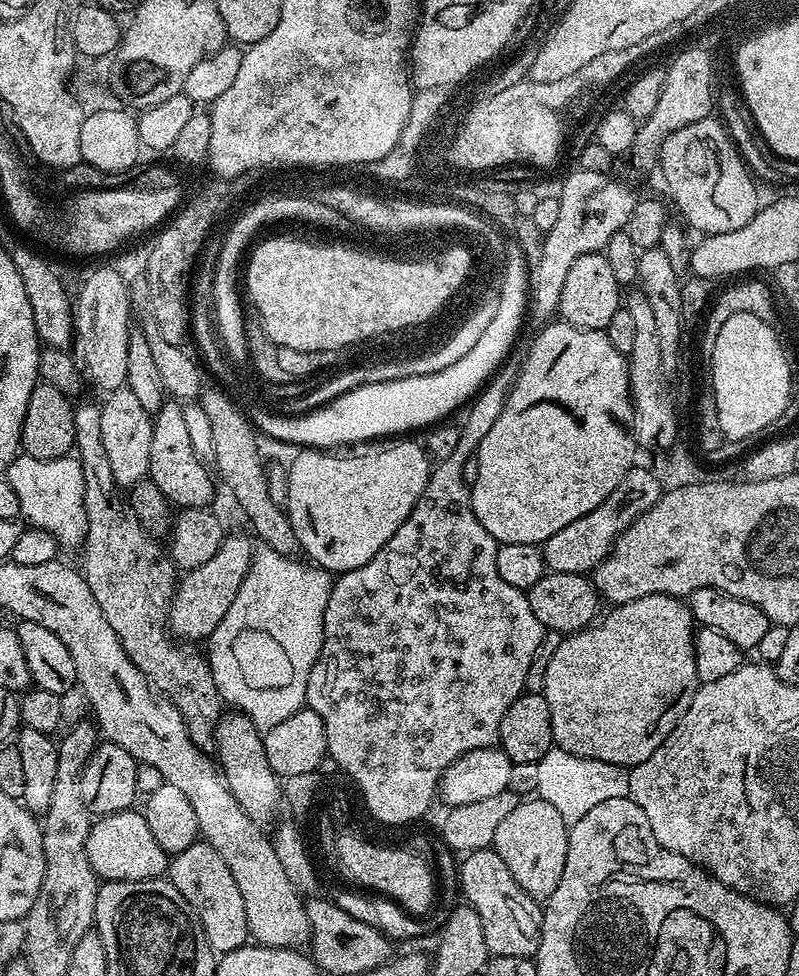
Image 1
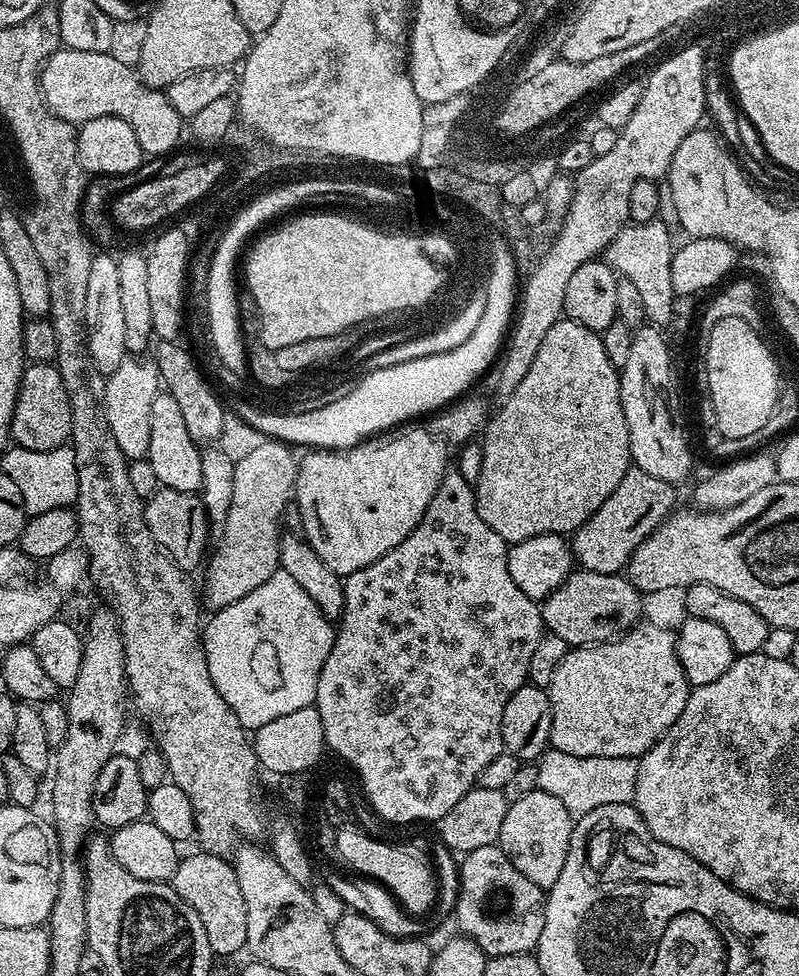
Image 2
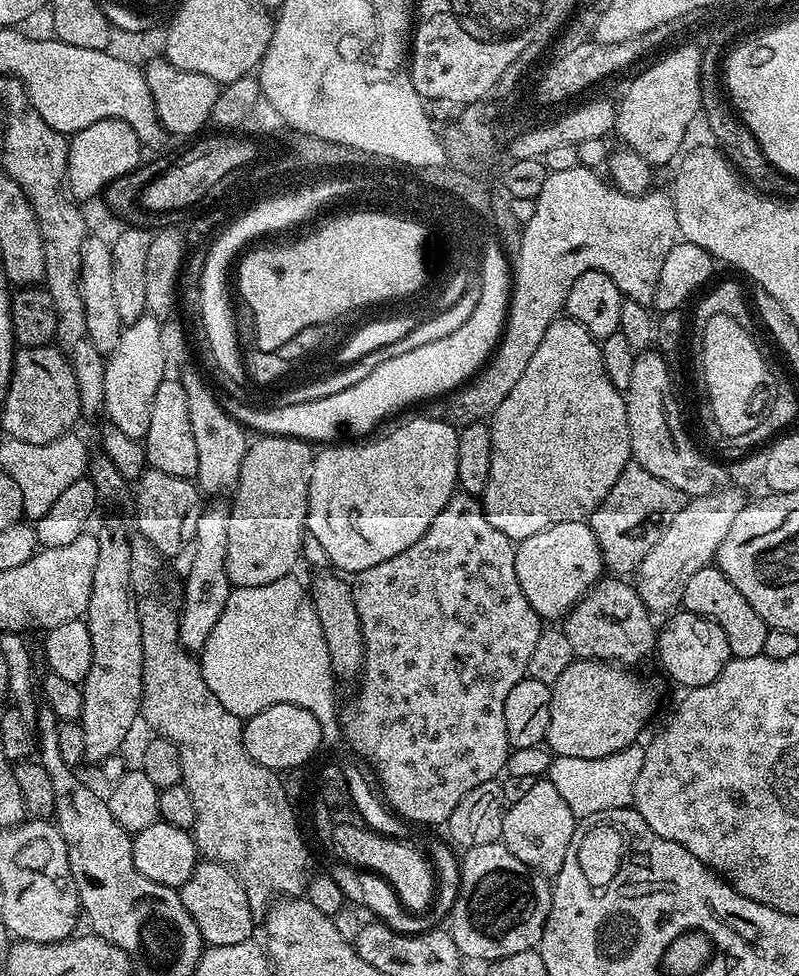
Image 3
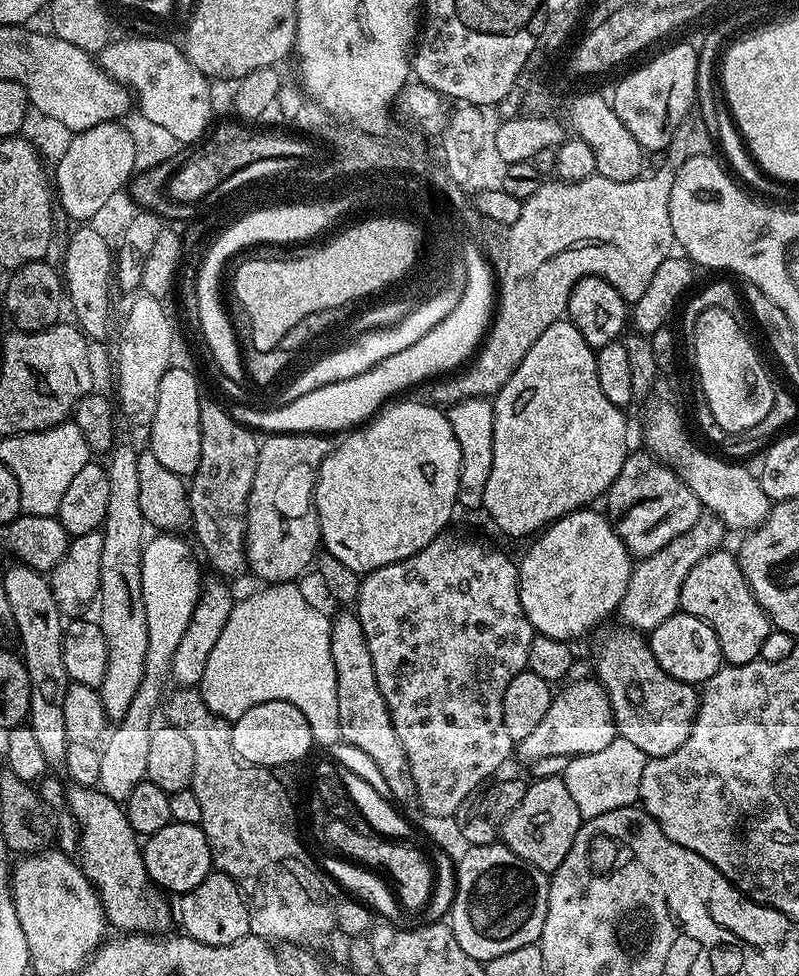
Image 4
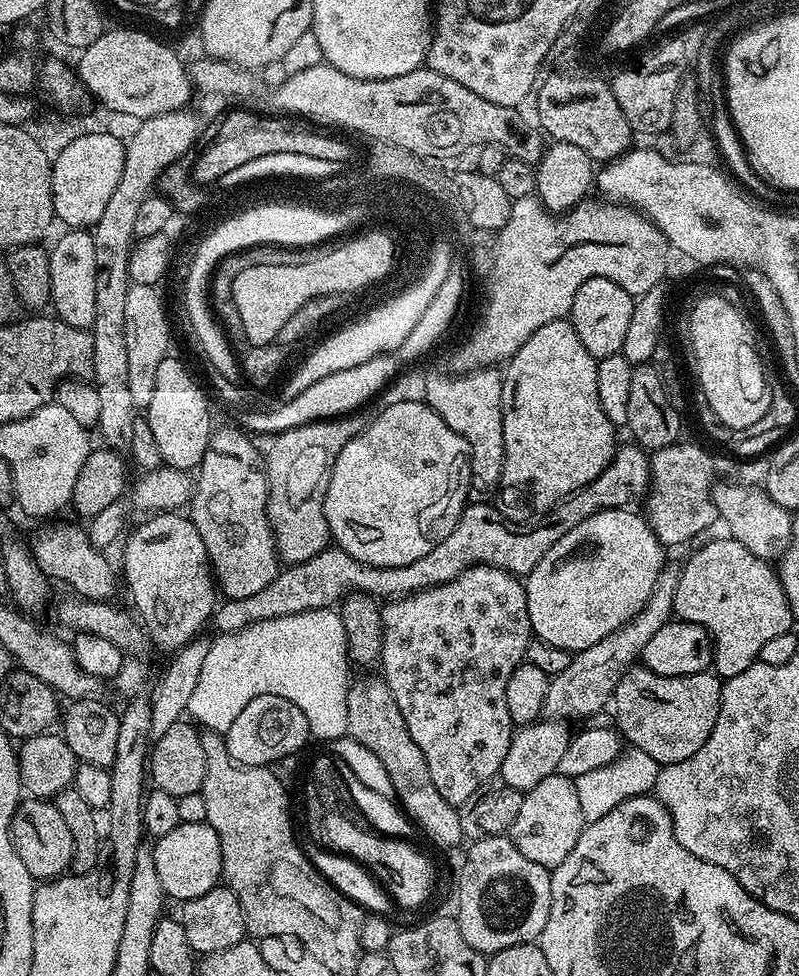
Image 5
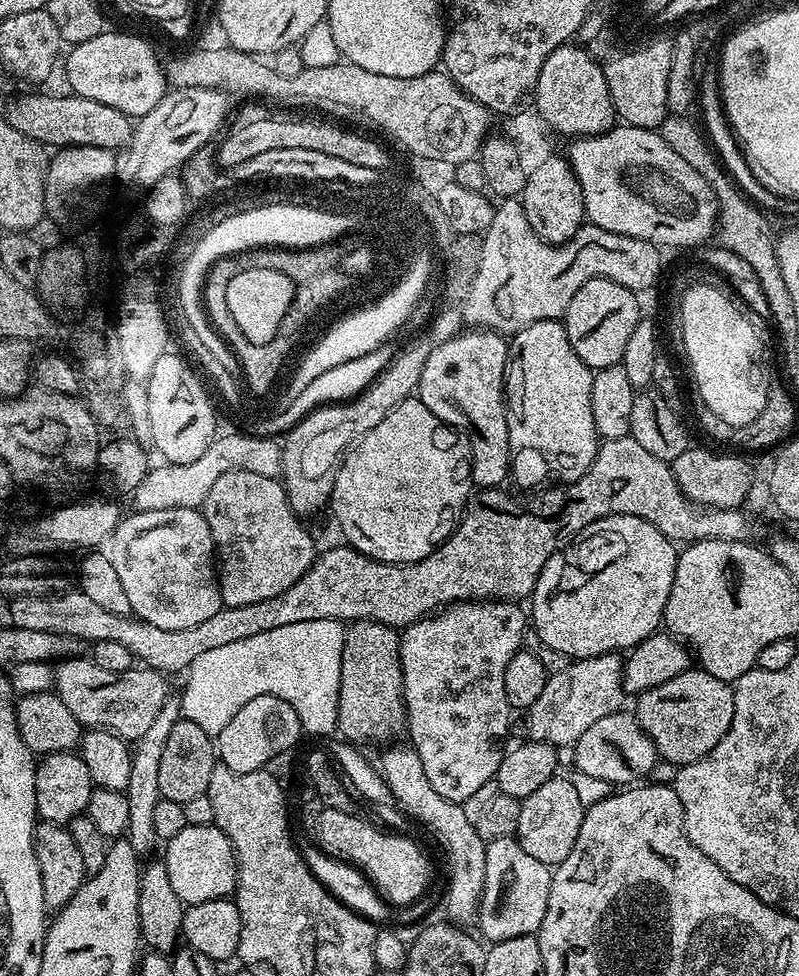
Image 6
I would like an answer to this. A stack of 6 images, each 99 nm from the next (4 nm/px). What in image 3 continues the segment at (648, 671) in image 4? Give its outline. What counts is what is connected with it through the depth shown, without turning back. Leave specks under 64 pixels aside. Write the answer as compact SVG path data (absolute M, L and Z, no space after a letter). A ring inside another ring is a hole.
M601 578L563 617L562 630L570 638L577 657L603 660L617 666L640 664L656 651L658 624L635 587L624 578Z

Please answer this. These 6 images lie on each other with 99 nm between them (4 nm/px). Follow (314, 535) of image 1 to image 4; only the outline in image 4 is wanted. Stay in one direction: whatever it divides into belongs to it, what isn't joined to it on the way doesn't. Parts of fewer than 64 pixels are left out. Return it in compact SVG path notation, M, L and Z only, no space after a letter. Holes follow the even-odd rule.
M400 398L395 402L389 403L387 406L380 409L371 420L367 421L363 426L357 427L355 430L349 431L347 435L343 437L344 440L341 444L337 443L333 447L332 451L328 453L328 456L320 464L320 469L316 472L316 490L314 493L314 511L317 520L320 522L320 539L322 541L323 547L326 551L333 555L338 561L342 562L343 566L349 567L350 570L356 572L357 574L367 574L372 572L376 568L381 568L382 566L390 566L394 562L402 562L406 558L410 558L414 554L418 554L418 550L422 550L426 546L430 546L430 542L437 540L439 536L445 535L448 523L452 520L452 511L457 511L458 508L458 497L460 495L460 467L462 466L462 450L458 446L458 438L454 438L454 430L450 426L448 421L448 413L443 408L436 408L432 404L426 404L423 400L419 398L413 398L413 400L404 400L408 398Z

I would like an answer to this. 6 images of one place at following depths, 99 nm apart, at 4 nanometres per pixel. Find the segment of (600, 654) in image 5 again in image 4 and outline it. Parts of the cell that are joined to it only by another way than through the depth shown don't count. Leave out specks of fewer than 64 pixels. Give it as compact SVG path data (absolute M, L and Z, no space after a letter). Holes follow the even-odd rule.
M704 514L693 528L686 530L686 534L662 546L658 554L643 557L633 567L628 592L618 609L619 616L628 623L625 625L641 634L650 634L658 626L662 626L662 622L666 622L666 618L673 616L679 609L682 582L686 582L686 574L690 574L690 570L694 570L694 566L698 566L702 558L723 545L720 543L723 542L724 535L726 529L723 522L711 514Z

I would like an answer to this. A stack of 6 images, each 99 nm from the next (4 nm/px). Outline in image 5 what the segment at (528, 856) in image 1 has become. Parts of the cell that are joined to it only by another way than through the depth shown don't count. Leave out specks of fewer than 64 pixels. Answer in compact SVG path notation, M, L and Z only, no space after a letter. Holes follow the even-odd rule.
M553 774L542 778L538 786L524 793L518 818L514 818L510 829L512 845L518 854L522 854L522 858L538 862L538 866L551 870L566 862L566 854L578 846L578 838L584 832L586 823L575 784L573 777Z

